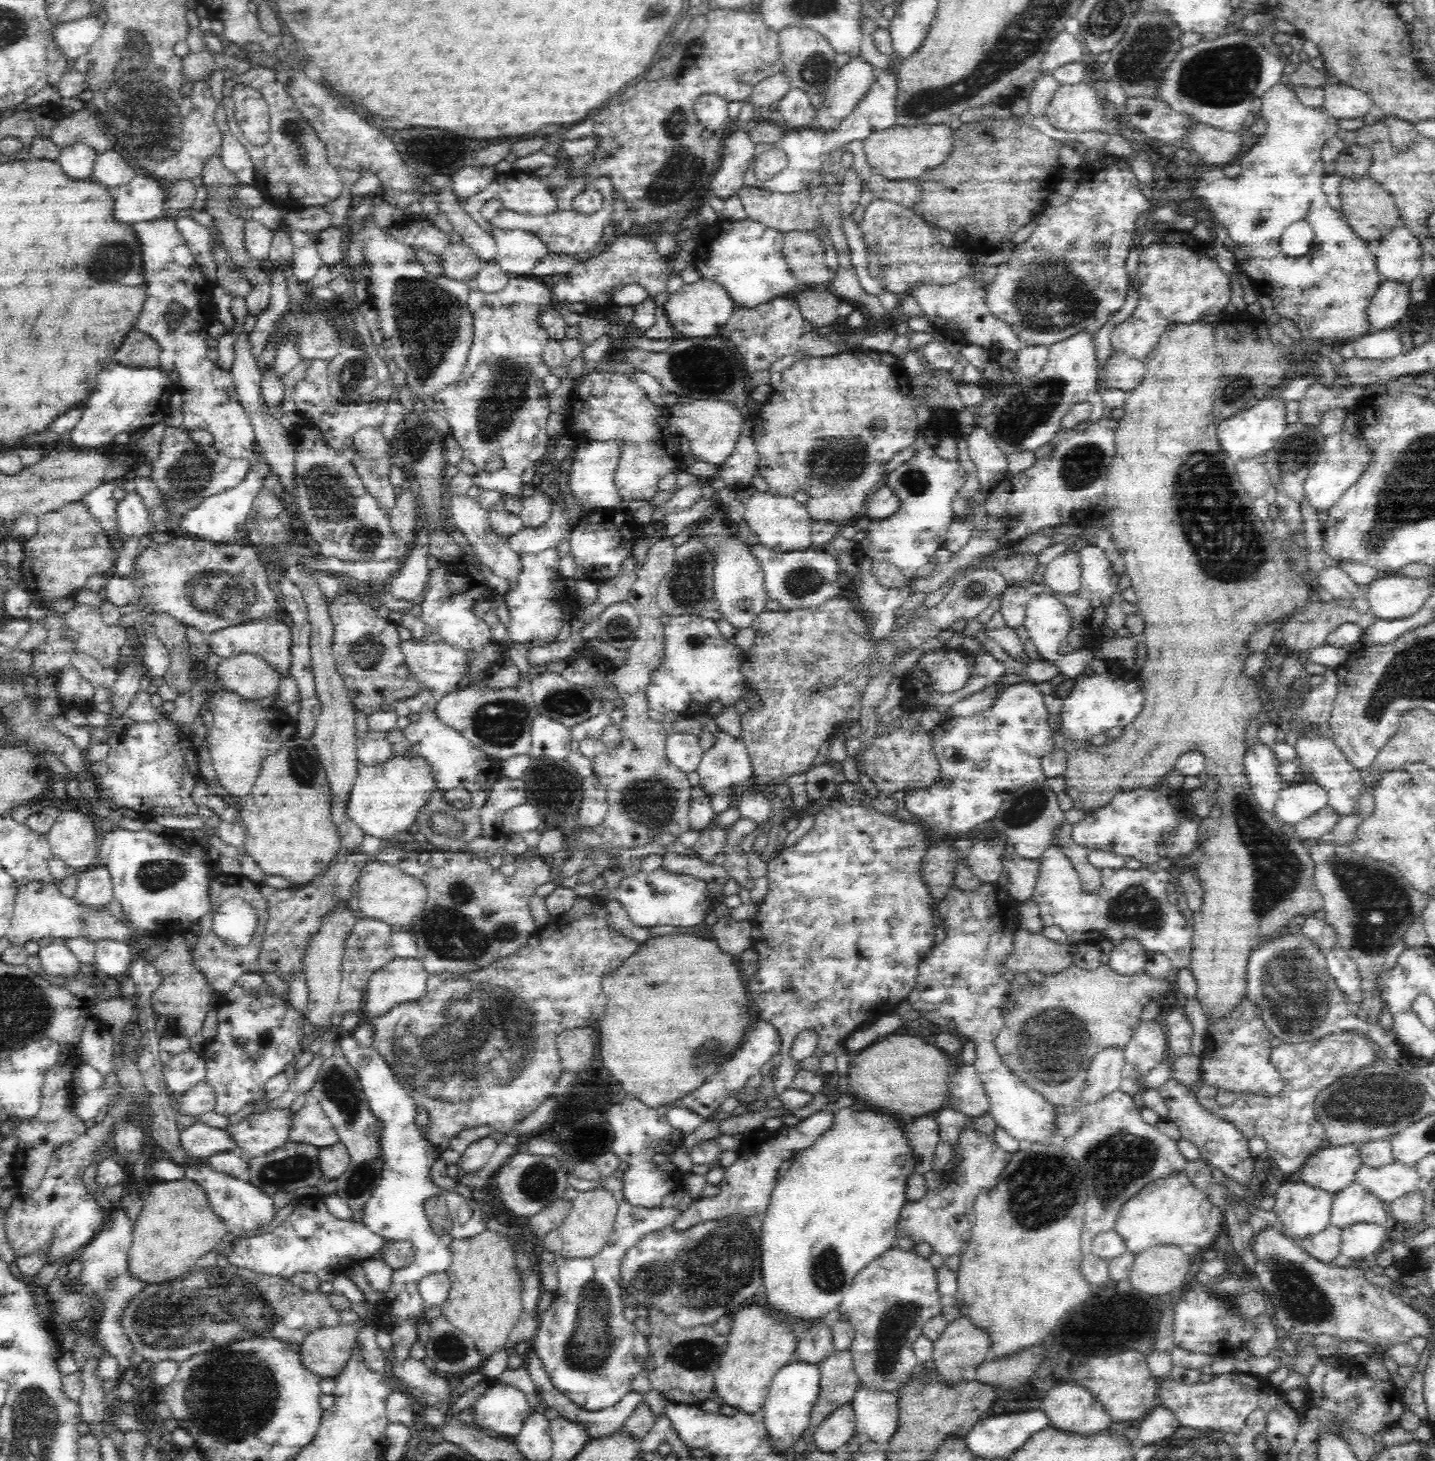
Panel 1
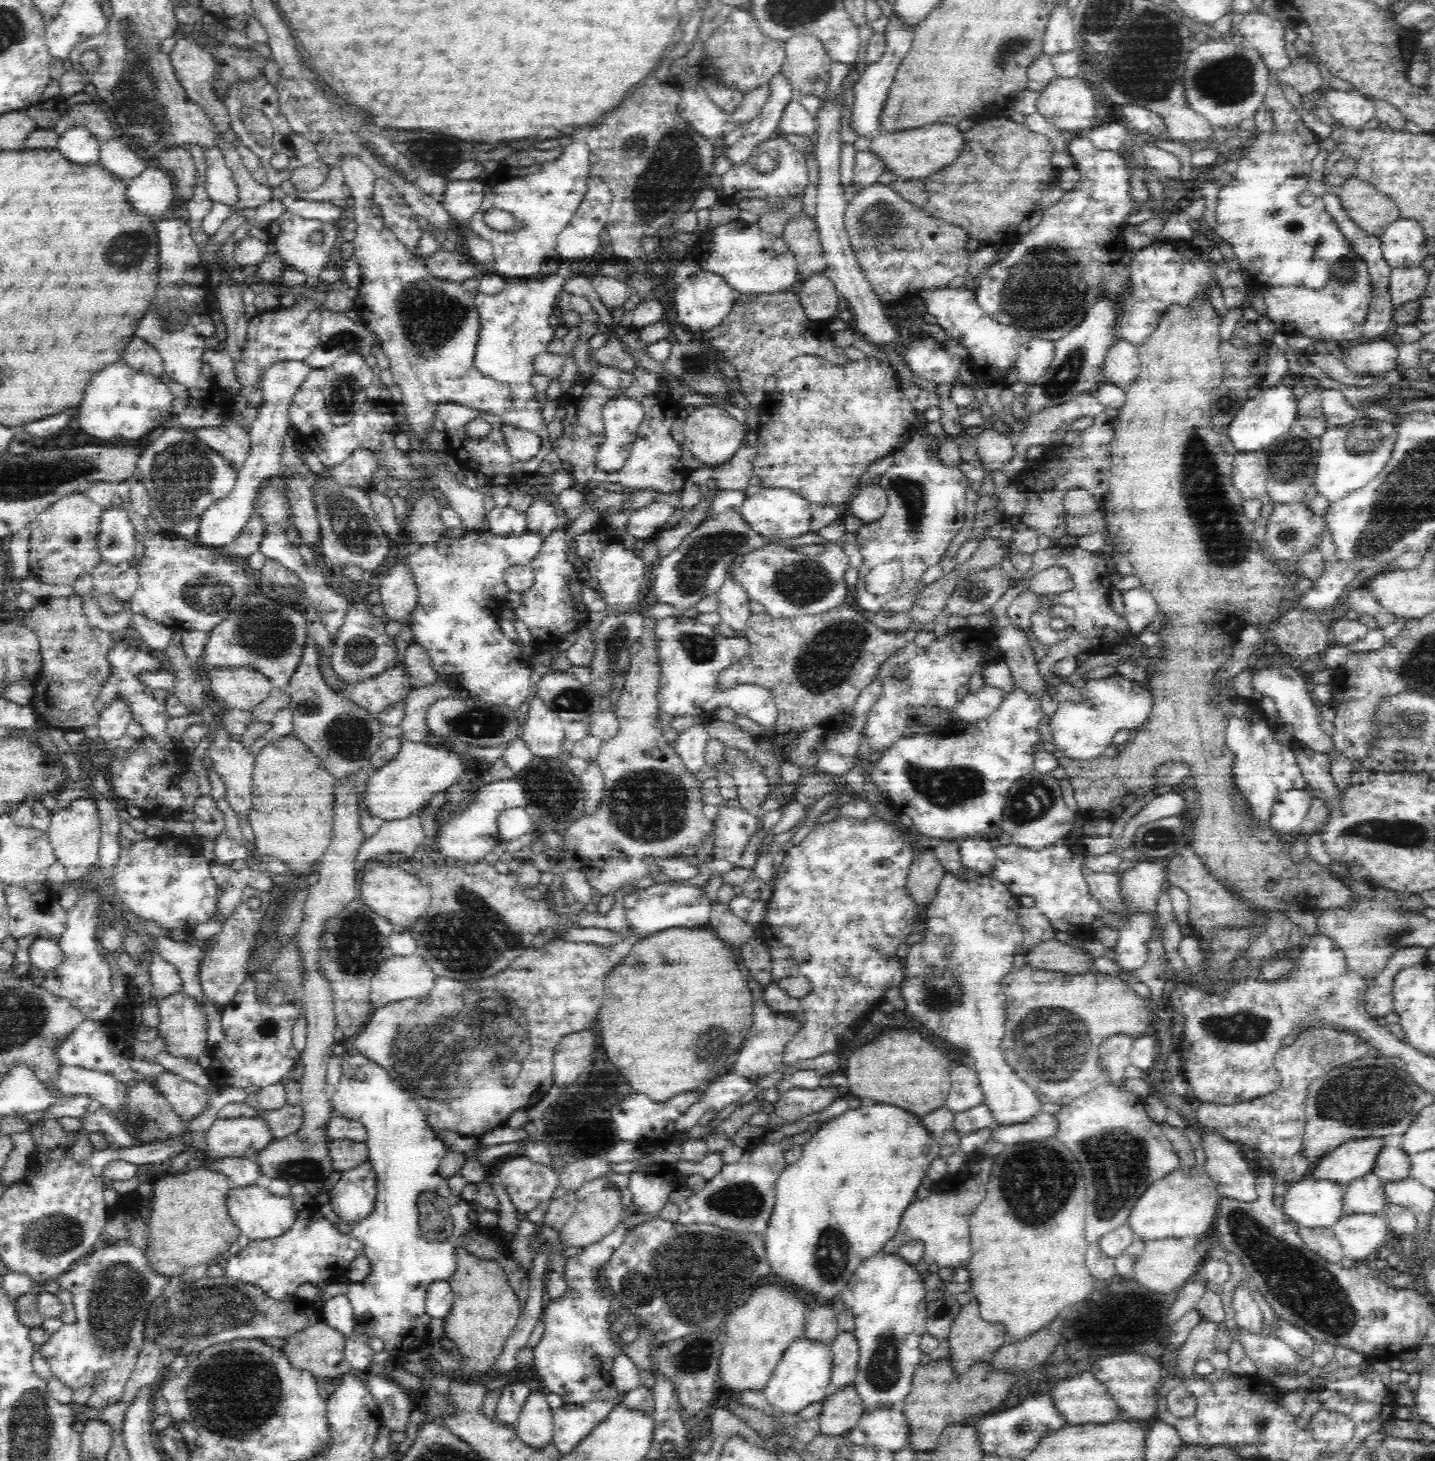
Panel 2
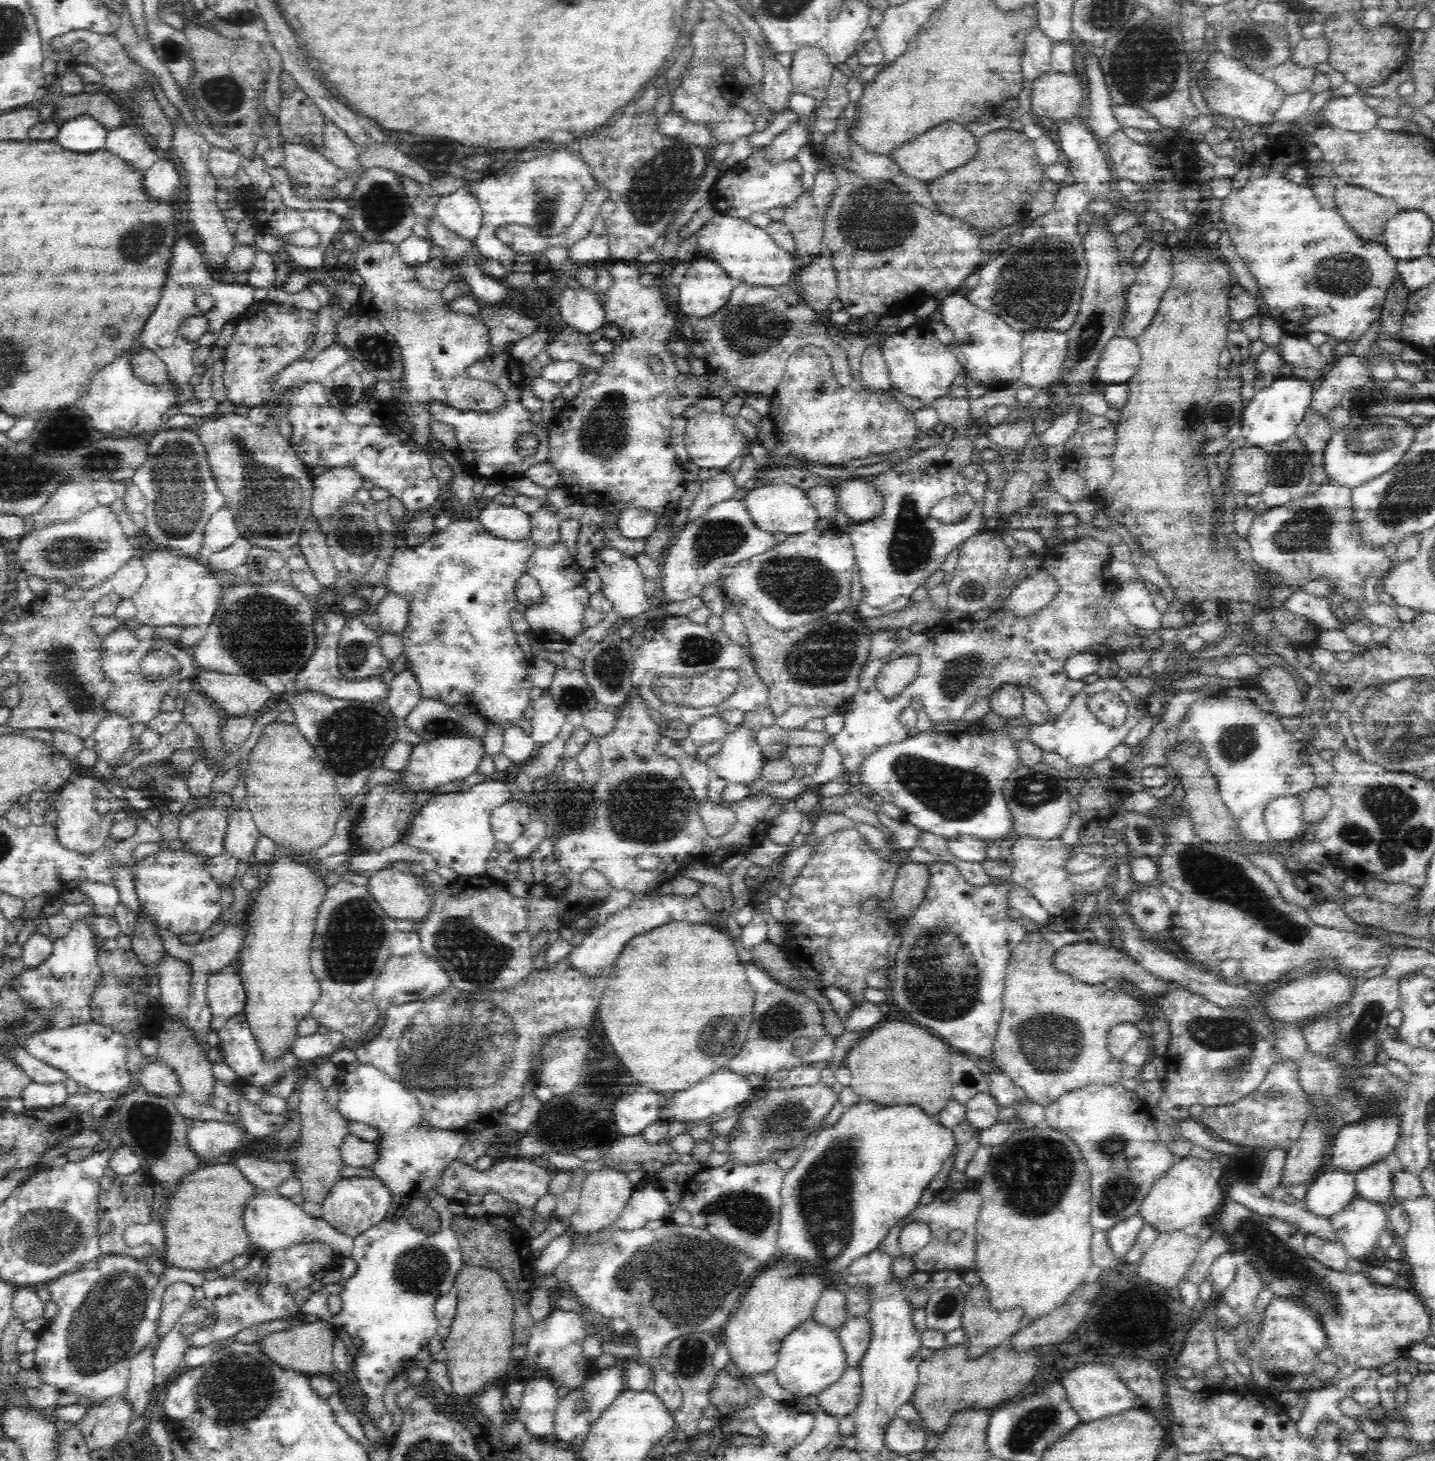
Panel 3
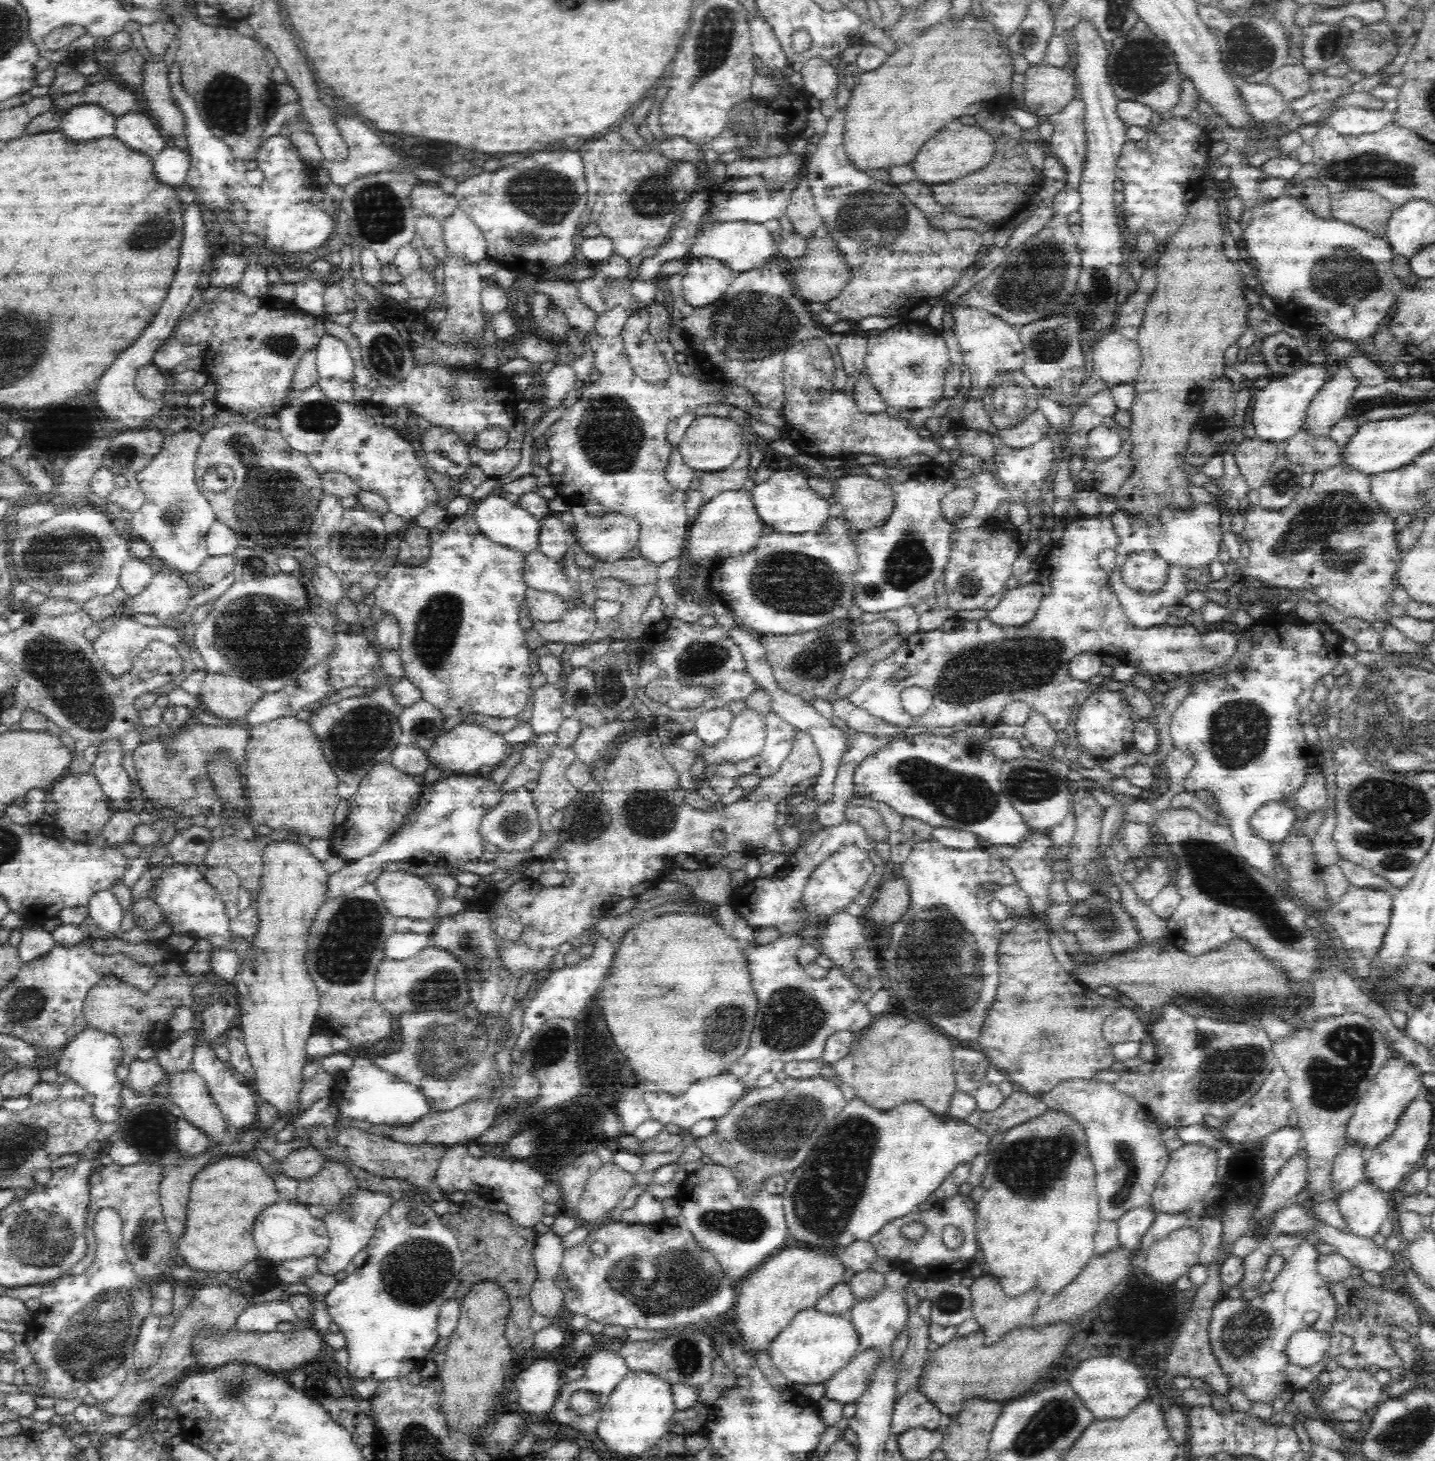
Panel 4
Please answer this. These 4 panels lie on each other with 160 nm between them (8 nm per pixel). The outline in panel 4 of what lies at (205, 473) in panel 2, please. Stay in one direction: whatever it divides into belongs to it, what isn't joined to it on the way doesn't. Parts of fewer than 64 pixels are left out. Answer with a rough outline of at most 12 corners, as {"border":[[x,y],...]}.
{"border":[[170,435],[132,477],[132,528],[192,578],[216,515],[194,480],[202,435]]}

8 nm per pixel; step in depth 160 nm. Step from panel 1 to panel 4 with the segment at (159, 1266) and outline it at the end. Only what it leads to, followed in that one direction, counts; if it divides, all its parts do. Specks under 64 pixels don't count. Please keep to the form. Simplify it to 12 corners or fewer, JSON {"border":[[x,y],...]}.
{"border":[[224,1157],[195,1175],[179,1262],[237,1274],[276,1203],[262,1161]]}

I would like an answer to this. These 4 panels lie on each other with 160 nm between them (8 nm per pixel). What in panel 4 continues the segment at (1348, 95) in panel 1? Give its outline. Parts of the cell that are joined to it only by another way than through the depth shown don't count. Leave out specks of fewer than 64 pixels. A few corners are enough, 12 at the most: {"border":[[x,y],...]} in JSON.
{"border":[[1340,107],[1328,125],[1338,133],[1360,136],[1391,123],[1386,109]]}

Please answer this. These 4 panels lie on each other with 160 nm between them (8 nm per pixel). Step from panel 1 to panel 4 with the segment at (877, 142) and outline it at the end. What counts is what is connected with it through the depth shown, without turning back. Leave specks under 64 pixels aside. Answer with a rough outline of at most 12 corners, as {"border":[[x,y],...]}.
{"border":[[949,122],[911,166],[920,183],[948,184],[994,160],[996,139]]}

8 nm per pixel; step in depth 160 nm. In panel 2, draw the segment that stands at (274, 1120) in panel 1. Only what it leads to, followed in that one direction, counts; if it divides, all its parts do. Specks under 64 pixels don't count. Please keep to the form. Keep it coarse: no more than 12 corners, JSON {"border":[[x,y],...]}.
{"border":[[254,1117],[217,1119],[201,1155],[256,1160],[273,1142]]}

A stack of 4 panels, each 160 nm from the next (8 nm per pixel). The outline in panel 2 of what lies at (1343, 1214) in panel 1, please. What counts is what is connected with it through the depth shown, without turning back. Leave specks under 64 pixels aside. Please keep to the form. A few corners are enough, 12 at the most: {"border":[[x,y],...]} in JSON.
{"border":[[1374,1172],[1347,1185],[1345,1214],[1383,1213],[1384,1184]]}

